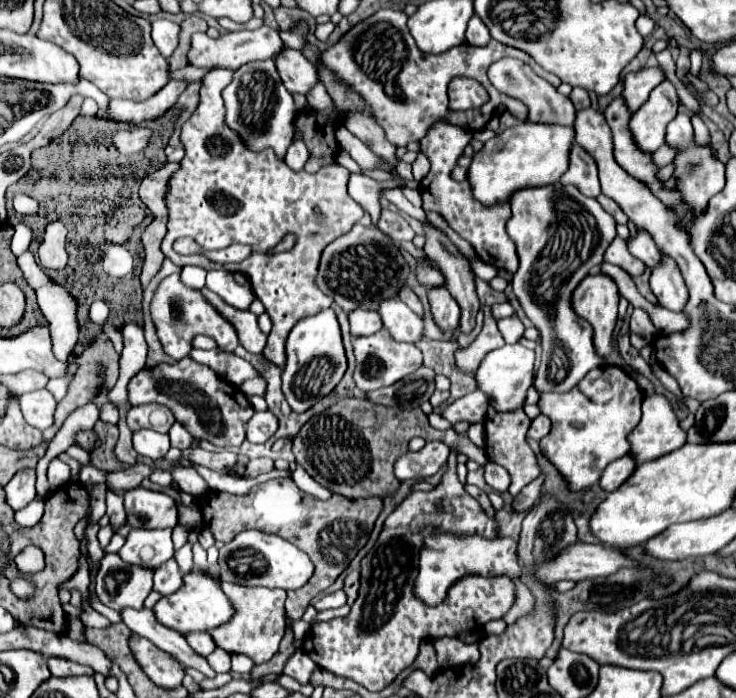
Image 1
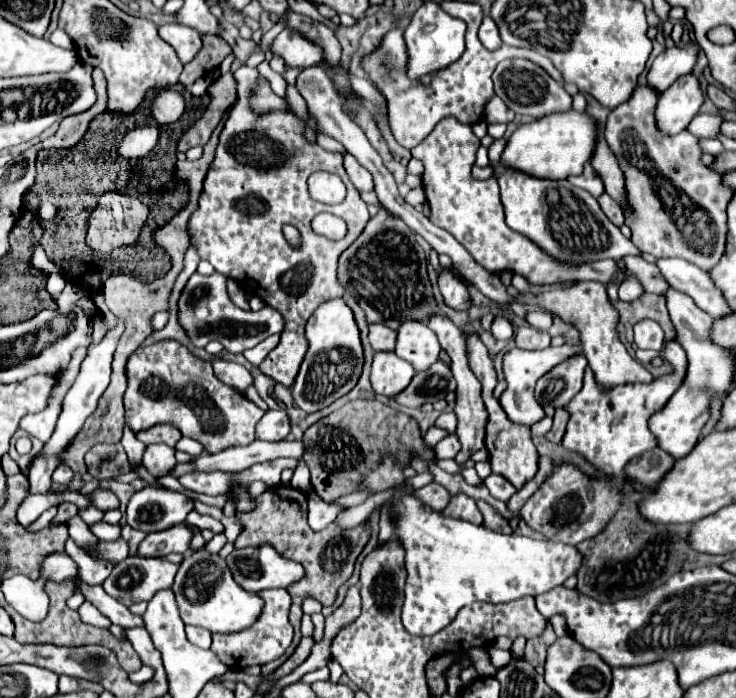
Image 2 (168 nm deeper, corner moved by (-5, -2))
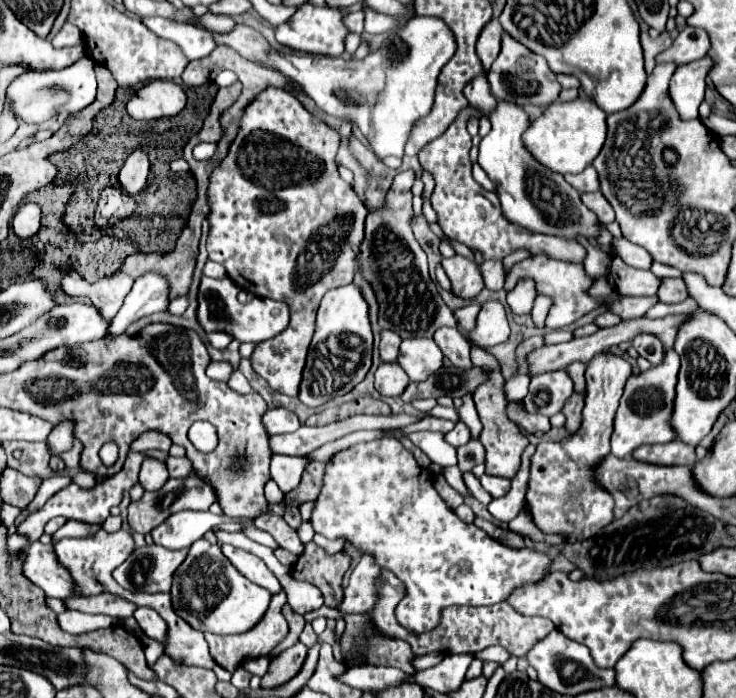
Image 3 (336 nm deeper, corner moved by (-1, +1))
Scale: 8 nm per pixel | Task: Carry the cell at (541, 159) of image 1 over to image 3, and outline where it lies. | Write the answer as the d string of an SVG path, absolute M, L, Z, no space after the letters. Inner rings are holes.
M575 99L569 103L553 103L549 105L539 119L535 119L529 129L523 133L523 145L531 155L547 169L555 173L579 173L591 161L599 155L603 143L605 143L605 111L597 107L593 101L585 99Z

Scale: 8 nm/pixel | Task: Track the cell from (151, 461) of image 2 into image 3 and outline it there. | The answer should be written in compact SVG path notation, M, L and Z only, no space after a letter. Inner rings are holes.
M147 457L141 463L139 483L143 485L145 491L157 491L159 487L163 487L163 483L167 479L169 479L169 471L167 471L167 465L163 461L157 461L157 459Z

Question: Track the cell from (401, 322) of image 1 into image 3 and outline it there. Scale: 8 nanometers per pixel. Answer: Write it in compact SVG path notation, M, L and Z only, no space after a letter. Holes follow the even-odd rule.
M411 337L403 339L397 363L405 369L411 381L421 381L443 365L443 353L433 339Z

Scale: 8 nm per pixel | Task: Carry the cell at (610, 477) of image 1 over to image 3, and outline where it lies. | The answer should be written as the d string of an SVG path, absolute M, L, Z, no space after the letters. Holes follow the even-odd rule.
M675 439L665 445L643 445L633 451L633 457L653 465L693 465L697 461L695 447Z

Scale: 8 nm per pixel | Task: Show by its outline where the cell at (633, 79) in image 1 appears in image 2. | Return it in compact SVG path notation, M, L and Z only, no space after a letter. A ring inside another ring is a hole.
M691 42L687 46L673 46L673 48L665 48L653 62L649 74L647 74L647 82L649 86L653 86L655 90L663 92L665 88L669 88L679 76L693 72L693 66L697 64L697 54L699 54L699 44Z

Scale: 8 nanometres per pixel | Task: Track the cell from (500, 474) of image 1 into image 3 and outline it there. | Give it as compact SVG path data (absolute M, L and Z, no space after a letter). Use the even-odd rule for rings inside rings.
M483 475L481 485L485 487L485 491L491 493L491 497L503 497L509 489L511 489L511 481L503 479L503 477L493 477L493 475Z

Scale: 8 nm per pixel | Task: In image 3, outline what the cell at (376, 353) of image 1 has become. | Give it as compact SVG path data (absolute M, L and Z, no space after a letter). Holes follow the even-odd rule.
M381 363L375 371L375 389L385 397L395 397L409 385L409 375L399 363Z

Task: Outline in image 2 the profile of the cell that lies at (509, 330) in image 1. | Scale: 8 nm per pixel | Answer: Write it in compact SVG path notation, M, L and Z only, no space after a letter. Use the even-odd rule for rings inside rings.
M495 316L493 324L491 324L491 334L493 334L495 340L509 340L513 336L513 328L511 328L507 318Z

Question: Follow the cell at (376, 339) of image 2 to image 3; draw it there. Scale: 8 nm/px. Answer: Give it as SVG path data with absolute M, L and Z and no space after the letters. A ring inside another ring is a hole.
M381 331L381 343L379 343L379 353L383 361L397 361L399 353L399 343L401 337L393 331Z

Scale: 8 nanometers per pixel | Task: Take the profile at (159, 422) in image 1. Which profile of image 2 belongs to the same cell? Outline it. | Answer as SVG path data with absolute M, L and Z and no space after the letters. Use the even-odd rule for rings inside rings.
M157 424L157 426L137 434L137 440L141 440L145 446L149 446L149 444L167 444L167 446L175 448L179 438L181 438L181 432L171 424Z

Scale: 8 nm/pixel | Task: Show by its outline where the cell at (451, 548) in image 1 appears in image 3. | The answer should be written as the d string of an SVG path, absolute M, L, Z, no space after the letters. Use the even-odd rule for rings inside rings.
M397 439L357 443L339 451L327 465L323 489L313 509L311 523L315 531L325 537L345 537L363 553L373 553L379 567L393 571L403 581L407 595L397 605L395 615L399 625L411 633L435 629L441 623L443 609L451 605L495 605L507 601L515 589L541 583L553 565L553 559L543 551L507 547L473 523L461 521L433 489L431 471L421 469L413 455Z

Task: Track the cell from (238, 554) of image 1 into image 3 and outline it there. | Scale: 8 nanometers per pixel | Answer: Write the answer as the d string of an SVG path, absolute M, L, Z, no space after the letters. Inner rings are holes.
M223 545L223 555L233 563L233 567L245 575L249 581L257 583L259 587L269 589L271 593L279 593L281 591L281 583L277 581L277 577L267 569L267 565L263 563L263 559L259 559L257 555L237 549L233 545Z

